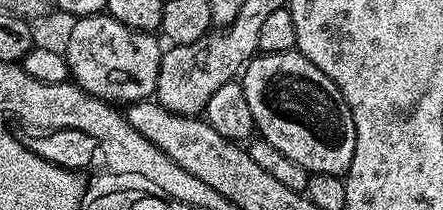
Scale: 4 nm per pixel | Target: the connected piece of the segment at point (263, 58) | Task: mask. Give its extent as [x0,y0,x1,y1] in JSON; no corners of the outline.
[241,50,355,177]

